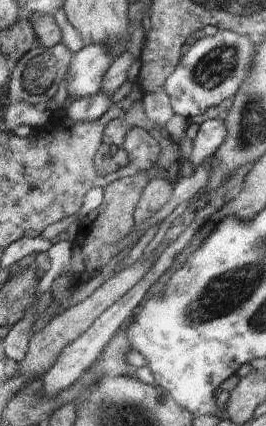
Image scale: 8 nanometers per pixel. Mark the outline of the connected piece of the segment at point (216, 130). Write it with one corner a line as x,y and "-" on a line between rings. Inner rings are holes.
207,119
199,126
199,131
192,139
193,149
188,158
195,167
199,167
205,159
209,159
223,143
227,137
227,129
223,119

